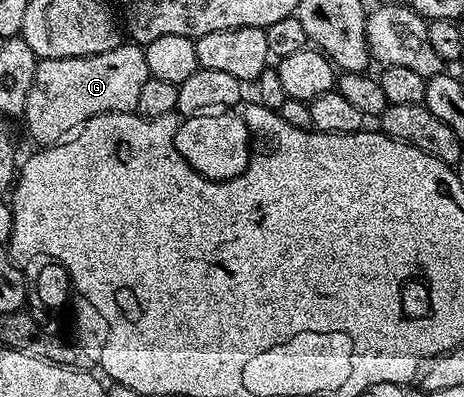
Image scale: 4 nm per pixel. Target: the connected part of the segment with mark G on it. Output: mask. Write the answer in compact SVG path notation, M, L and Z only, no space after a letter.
M121 42L116 48L93 56L41 59L36 66L34 86L30 86L30 94L26 98L22 123L28 127L29 134L37 140L37 145L51 146L61 143L96 115L105 112L136 112L138 94L142 86L146 86L148 79L150 77L144 48L135 42Z

